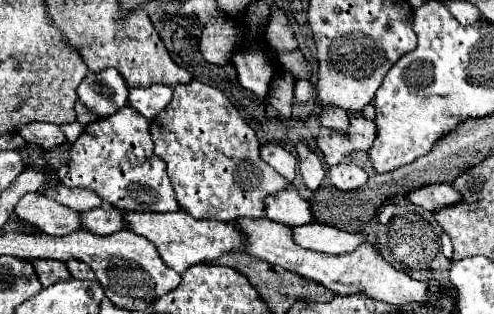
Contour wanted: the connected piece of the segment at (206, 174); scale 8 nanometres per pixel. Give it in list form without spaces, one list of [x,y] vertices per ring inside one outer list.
[[[197,80],[189,84],[177,84],[173,88],[171,104],[151,120],[151,136],[155,142],[155,154],[167,162],[167,174],[177,194],[179,206],[193,218],[233,222],[233,218],[261,218],[263,198],[275,194],[287,186],[287,182],[269,168],[257,150],[257,136],[239,116],[231,100],[213,86],[205,86]]]

